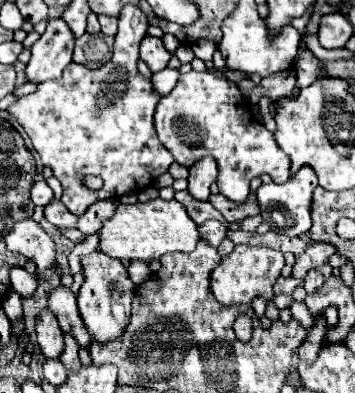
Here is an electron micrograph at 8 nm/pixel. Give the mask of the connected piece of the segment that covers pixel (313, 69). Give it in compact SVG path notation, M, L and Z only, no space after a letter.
M301 50L301 52L299 52L297 60L293 62L293 68L297 70L297 88L295 88L293 96L297 94L299 88L309 86L309 84L313 84L315 80L321 78L321 74L319 74L319 68L321 68L321 66L319 66L317 58L315 58L309 50Z

